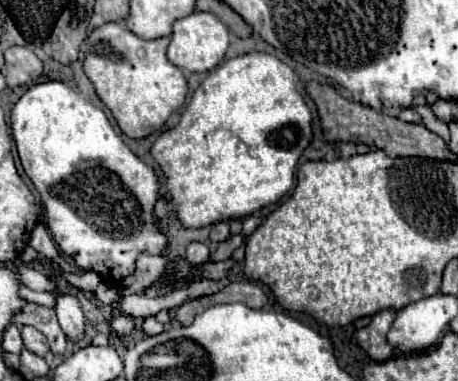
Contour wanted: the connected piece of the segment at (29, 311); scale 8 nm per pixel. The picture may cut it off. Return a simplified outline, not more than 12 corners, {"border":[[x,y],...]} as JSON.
{"border":[[30,302],[16,314],[18,325],[34,326],[54,354],[68,342],[52,308]]}

